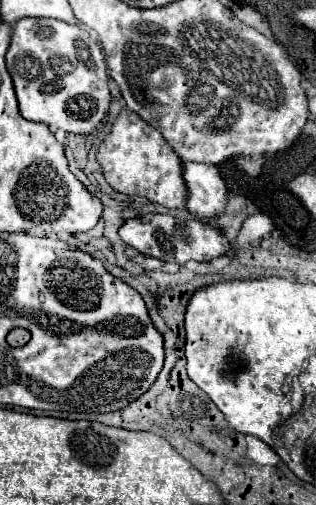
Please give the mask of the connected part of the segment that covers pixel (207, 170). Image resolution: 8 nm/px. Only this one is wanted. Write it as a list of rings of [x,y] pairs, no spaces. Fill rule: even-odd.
[[[187,162],[183,172],[185,184],[189,188],[185,208],[197,216],[215,218],[227,204],[227,188],[213,164]]]

